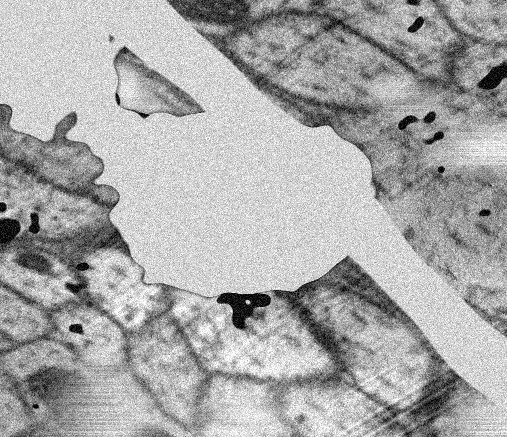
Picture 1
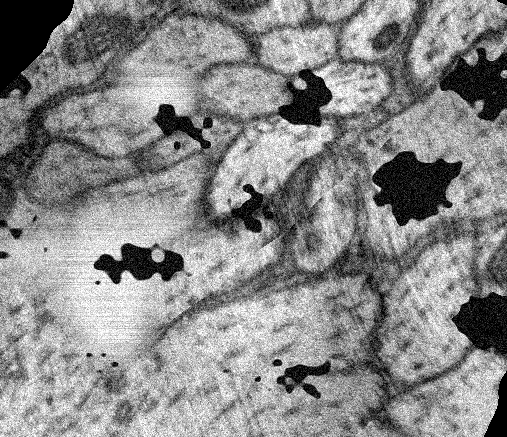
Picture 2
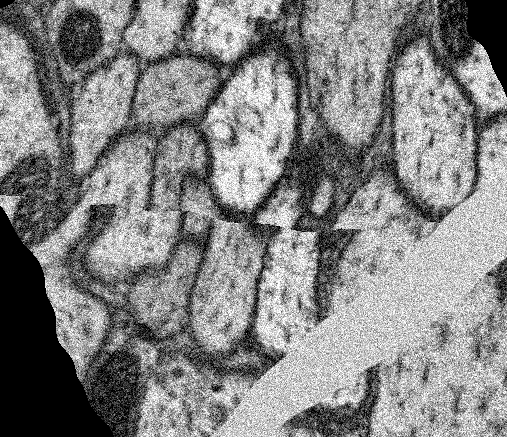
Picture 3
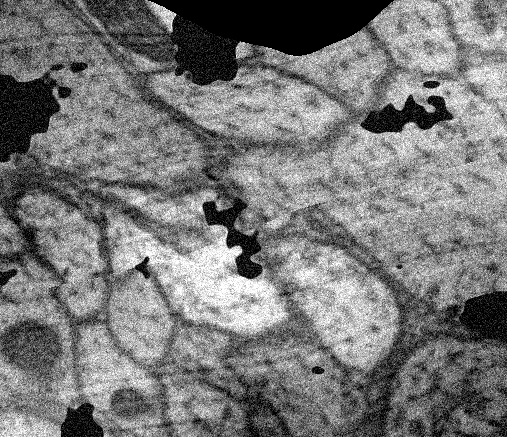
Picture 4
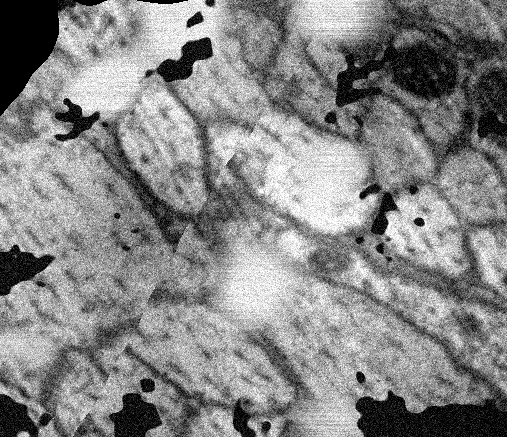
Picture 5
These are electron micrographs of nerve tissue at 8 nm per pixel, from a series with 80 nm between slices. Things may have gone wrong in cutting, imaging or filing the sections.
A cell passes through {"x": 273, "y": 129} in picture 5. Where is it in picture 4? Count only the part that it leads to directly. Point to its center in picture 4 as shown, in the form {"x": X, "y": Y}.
{"x": 205, "y": 281}

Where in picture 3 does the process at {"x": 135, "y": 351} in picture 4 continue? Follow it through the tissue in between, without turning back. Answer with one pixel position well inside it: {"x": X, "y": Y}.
{"x": 171, "y": 90}

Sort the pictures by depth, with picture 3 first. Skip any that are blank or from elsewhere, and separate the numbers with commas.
3, 2, 4, 1, 5

